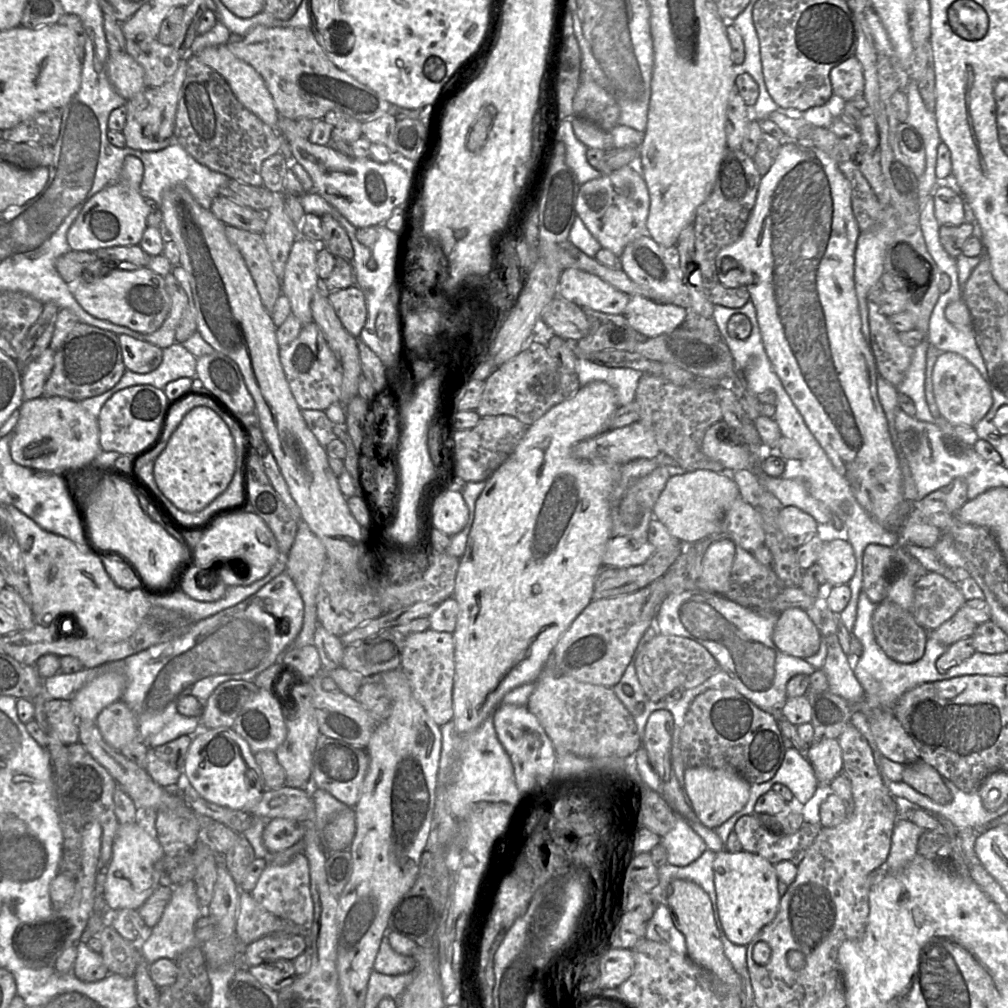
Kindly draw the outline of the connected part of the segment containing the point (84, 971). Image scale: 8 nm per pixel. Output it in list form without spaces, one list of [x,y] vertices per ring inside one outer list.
[[[79,941],[75,947],[76,959],[71,973],[77,979],[82,982],[97,982],[109,974],[101,954],[90,950],[87,942]]]

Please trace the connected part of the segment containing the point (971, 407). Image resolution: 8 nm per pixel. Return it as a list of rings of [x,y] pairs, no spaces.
[[[954,352],[938,355],[932,371],[933,395],[941,415],[952,425],[974,427],[988,413],[993,404],[991,385],[963,356]]]

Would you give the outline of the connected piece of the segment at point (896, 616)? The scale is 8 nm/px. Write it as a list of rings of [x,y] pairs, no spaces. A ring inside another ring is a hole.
[[[884,600],[875,608],[871,623],[876,643],[889,658],[909,664],[922,657],[928,631],[918,625],[910,611]]]

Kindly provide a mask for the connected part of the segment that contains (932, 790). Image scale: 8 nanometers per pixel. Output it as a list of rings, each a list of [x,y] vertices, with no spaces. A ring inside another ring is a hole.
[[[922,760],[904,766],[902,774],[902,781],[919,793],[939,804],[948,804],[953,796],[942,778],[935,768]]]

